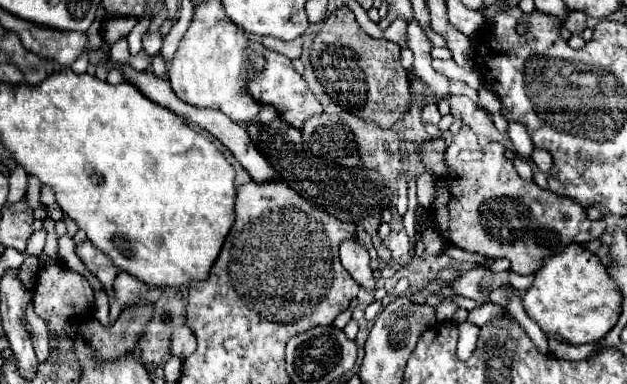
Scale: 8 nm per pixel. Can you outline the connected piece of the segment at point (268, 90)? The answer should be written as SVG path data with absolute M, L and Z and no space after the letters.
M251 40L249 42L249 48L253 52L259 52L267 58L267 68L263 72L257 74L255 80L249 80L247 86L249 86L249 96L251 98L257 98L261 104L273 104L277 108L277 112L285 118L285 122L289 122L291 126L295 128L303 128L303 124L315 116L315 114L321 114L323 108L321 108L321 102L313 96L313 92L309 90L307 82L303 80L303 76L299 76L295 70L293 70L293 64L289 58L283 58L281 54L277 52L269 52L267 48L263 48L263 44L259 40Z

